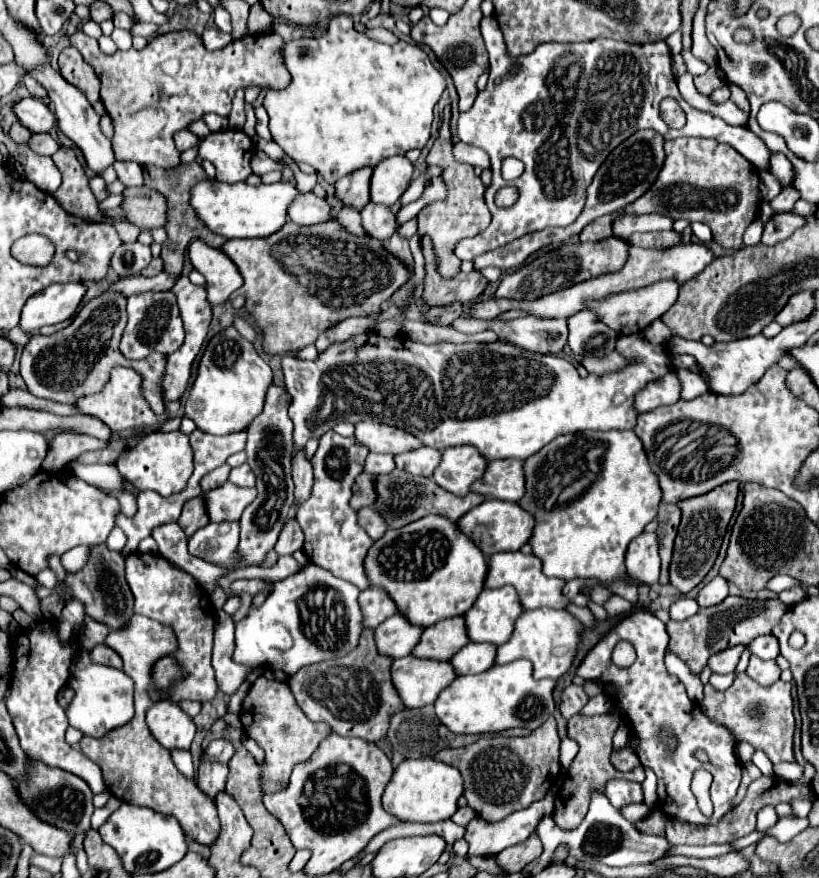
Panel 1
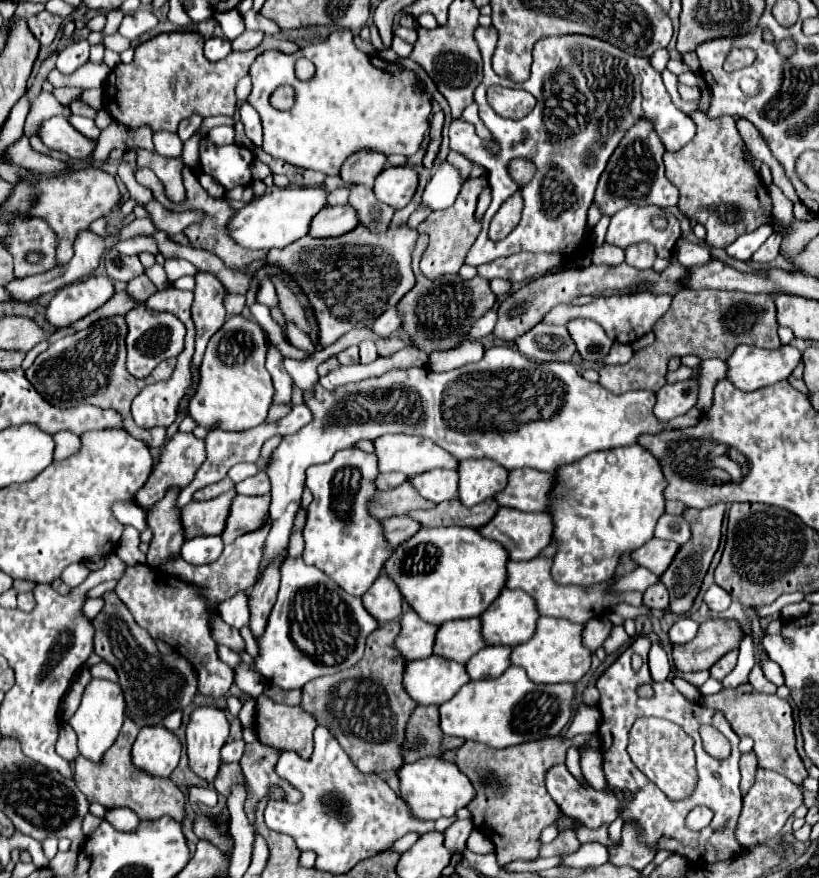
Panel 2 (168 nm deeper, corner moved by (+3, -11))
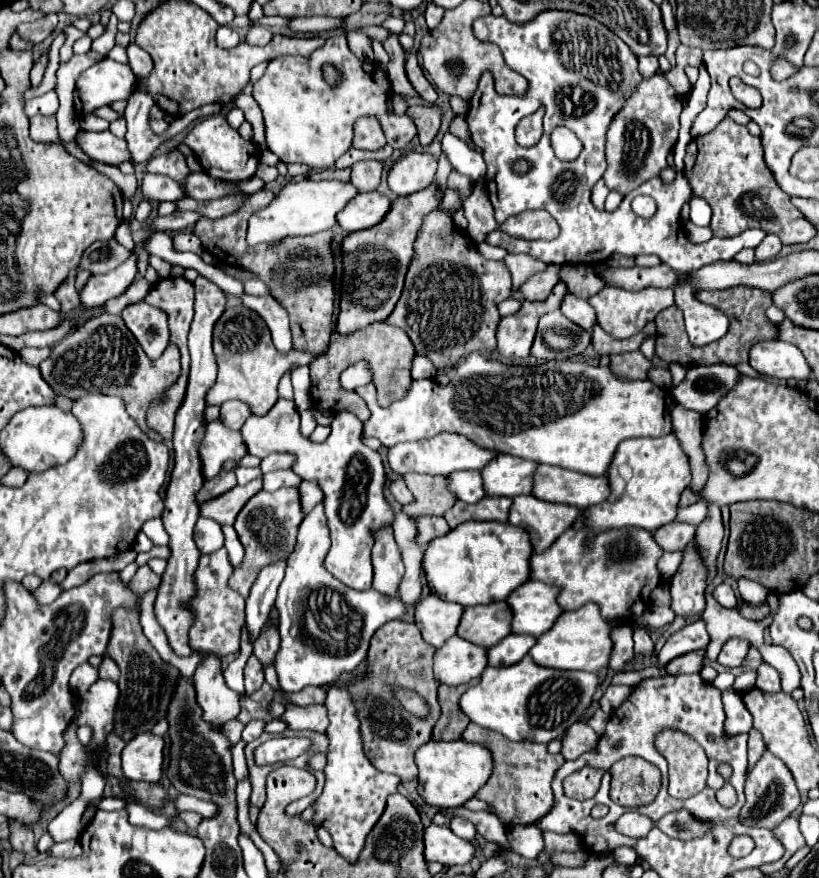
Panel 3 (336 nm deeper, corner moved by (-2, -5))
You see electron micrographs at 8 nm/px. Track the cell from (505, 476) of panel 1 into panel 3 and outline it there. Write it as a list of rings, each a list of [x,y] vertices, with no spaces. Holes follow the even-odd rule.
[[[539,465],[535,471],[533,495],[549,503],[565,503],[587,509],[605,501],[611,493],[607,477],[593,477],[553,465]]]

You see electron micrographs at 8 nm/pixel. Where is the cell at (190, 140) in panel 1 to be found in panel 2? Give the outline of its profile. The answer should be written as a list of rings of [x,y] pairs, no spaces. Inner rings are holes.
[[[158,131],[158,133],[154,133],[154,147],[156,147],[156,151],[160,155],[166,155],[166,157],[182,157],[184,143],[180,141],[180,137],[176,133]]]

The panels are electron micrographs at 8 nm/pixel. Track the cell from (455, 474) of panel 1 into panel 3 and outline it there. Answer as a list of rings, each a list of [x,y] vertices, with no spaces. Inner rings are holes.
[[[497,455],[481,473],[487,495],[517,497],[529,495],[533,485],[533,473],[539,467],[535,461],[517,459],[513,455]],[[493,491],[519,491],[519,493],[493,493]]]

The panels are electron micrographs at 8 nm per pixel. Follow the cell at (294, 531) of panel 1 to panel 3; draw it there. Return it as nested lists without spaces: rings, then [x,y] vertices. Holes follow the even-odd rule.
[[[263,627],[259,639],[253,645],[253,653],[261,665],[273,665],[275,653],[279,651],[279,633],[273,627]]]

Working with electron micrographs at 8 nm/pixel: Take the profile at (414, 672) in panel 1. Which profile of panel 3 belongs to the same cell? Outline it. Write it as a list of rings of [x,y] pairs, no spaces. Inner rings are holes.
[[[451,637],[435,653],[435,679],[445,685],[463,685],[479,677],[487,667],[487,649],[465,641],[463,637]]]

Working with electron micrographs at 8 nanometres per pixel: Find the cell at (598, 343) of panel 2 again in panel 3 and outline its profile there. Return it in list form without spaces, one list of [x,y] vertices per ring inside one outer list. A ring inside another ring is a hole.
[[[567,293],[563,297],[563,301],[561,301],[561,313],[567,319],[571,319],[575,325],[579,325],[579,327],[583,327],[587,331],[597,323],[595,309],[589,305],[589,301],[583,299],[583,297],[577,297],[573,293]]]

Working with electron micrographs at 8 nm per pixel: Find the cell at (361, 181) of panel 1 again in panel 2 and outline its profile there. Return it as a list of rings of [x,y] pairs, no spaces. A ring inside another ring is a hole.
[[[360,151],[350,155],[340,169],[340,177],[348,185],[372,187],[376,175],[386,167],[386,157],[376,151]]]

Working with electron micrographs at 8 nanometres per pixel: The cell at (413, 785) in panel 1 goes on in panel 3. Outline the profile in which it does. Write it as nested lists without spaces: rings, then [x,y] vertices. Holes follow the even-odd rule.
[[[463,739],[457,741],[429,741],[421,745],[415,753],[415,763],[419,767],[419,795],[425,803],[435,805],[439,809],[461,807],[465,801],[475,797],[475,793],[487,783],[493,773],[491,751],[479,743],[467,743]]]

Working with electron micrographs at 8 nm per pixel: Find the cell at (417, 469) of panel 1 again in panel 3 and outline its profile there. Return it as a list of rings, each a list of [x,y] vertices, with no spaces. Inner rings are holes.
[[[457,471],[449,475],[449,489],[457,495],[457,499],[465,503],[475,503],[485,497],[481,471]]]

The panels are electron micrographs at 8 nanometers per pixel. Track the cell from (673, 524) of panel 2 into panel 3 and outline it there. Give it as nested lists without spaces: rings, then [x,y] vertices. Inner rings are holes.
[[[699,499],[697,503],[693,503],[685,509],[679,509],[675,521],[685,521],[685,523],[691,523],[691,525],[699,525],[705,519],[705,515],[707,515],[707,501]]]

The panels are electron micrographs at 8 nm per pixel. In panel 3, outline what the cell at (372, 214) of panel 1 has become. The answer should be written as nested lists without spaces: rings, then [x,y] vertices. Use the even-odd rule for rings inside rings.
[[[357,161],[351,167],[351,183],[361,193],[373,191],[373,189],[377,189],[377,185],[381,181],[381,171],[383,171],[381,161]]]

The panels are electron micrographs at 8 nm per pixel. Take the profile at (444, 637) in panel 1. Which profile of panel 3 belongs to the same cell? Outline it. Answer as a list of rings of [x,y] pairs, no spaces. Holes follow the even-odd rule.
[[[503,601],[465,607],[457,635],[487,649],[497,645],[503,637],[511,633],[511,613],[507,615],[505,621],[497,621],[495,613],[499,609],[503,609]]]

